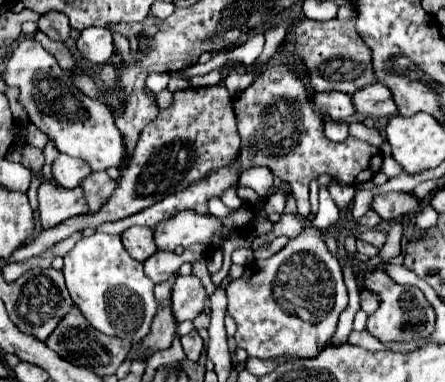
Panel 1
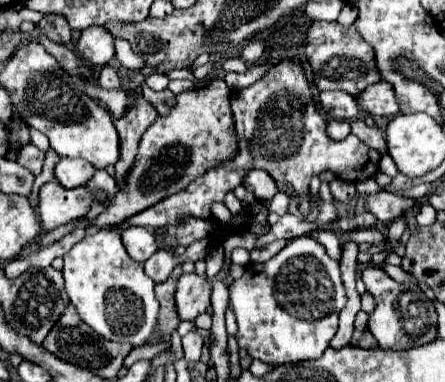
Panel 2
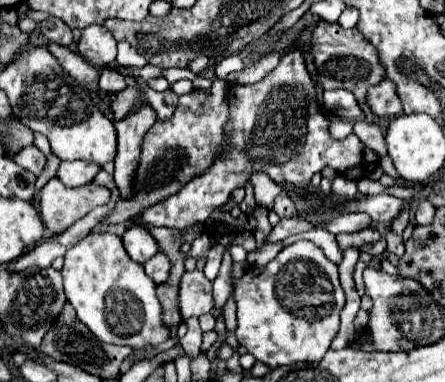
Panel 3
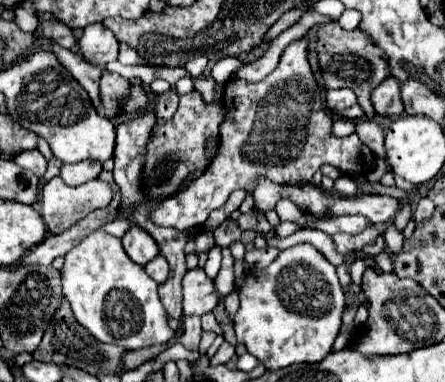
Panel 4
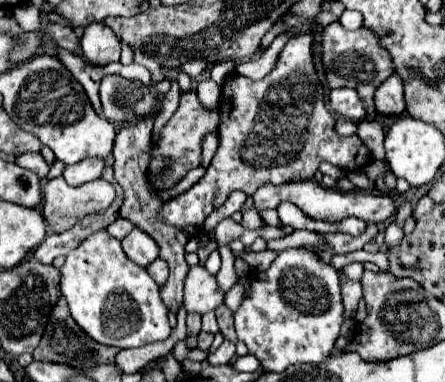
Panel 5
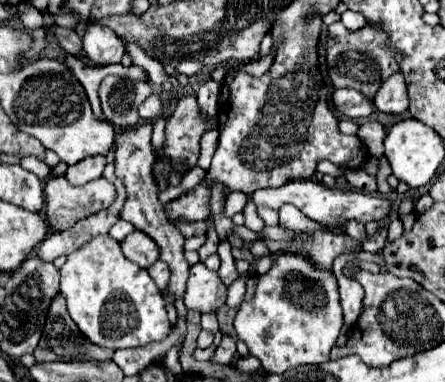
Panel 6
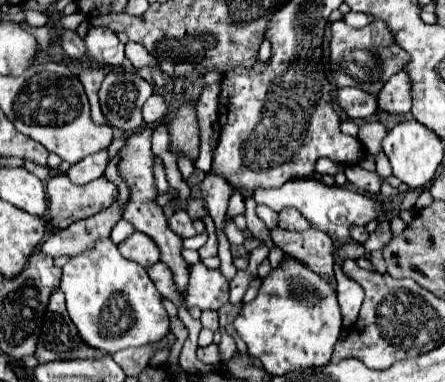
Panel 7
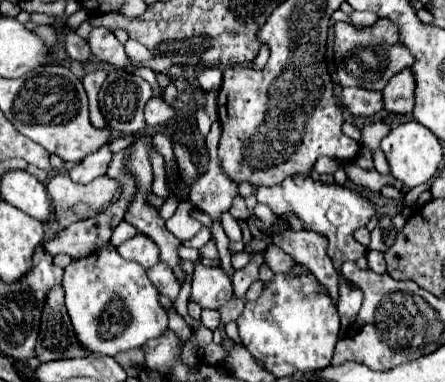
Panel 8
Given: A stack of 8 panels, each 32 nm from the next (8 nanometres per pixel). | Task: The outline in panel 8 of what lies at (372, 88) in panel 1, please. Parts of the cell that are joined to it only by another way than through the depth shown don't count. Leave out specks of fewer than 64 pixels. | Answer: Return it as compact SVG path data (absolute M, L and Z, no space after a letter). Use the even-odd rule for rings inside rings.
M402 70L384 88L384 106L394 114L410 114L414 108L414 88L416 78L412 70Z

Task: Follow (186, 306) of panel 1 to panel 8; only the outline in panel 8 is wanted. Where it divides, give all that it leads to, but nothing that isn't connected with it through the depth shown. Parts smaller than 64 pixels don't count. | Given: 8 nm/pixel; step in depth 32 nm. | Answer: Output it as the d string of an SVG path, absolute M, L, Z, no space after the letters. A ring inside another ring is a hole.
M198 264L192 276L192 296L202 308L218 310L232 298L232 280L220 266Z

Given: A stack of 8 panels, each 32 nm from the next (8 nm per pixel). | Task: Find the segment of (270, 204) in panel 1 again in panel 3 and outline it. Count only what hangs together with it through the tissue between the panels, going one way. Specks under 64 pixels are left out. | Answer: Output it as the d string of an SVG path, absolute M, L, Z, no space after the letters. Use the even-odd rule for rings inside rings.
M280 194L278 198L276 198L276 202L274 202L274 208L272 208L280 218L292 218L292 216L298 216L298 210L296 210L296 206L292 204L292 200L290 200L290 196L286 196L286 194Z

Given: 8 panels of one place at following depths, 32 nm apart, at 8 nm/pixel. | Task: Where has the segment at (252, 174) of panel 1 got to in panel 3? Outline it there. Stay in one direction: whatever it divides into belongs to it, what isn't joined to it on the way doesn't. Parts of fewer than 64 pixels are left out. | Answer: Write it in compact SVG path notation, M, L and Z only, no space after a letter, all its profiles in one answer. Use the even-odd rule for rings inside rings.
M256 174L252 176L252 186L254 186L254 198L256 198L256 204L270 210L274 206L274 200L278 194L285 193L284 188L276 182L272 182L268 176L264 174Z

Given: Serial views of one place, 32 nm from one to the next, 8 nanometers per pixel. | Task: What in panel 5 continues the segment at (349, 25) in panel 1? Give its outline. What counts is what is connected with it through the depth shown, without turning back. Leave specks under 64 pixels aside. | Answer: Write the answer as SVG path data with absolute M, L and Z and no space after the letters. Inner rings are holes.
M334 22L322 30L322 60L326 68L326 76L330 82L330 88L354 88L362 100L368 104L368 110L374 112L372 96L376 88L394 74L394 62L386 48L380 46L380 38L368 30L358 28L354 32L346 30L340 22Z

